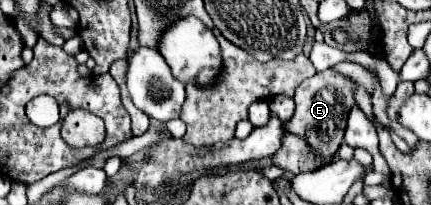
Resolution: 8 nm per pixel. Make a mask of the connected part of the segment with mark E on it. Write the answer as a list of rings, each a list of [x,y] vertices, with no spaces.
[[[333,68],[317,72],[315,76],[301,82],[295,90],[295,114],[291,122],[285,122],[285,130],[295,136],[303,136],[311,146],[315,146],[315,150],[319,150],[319,154],[331,158],[343,142],[347,116],[355,104],[355,82],[351,78]]]

